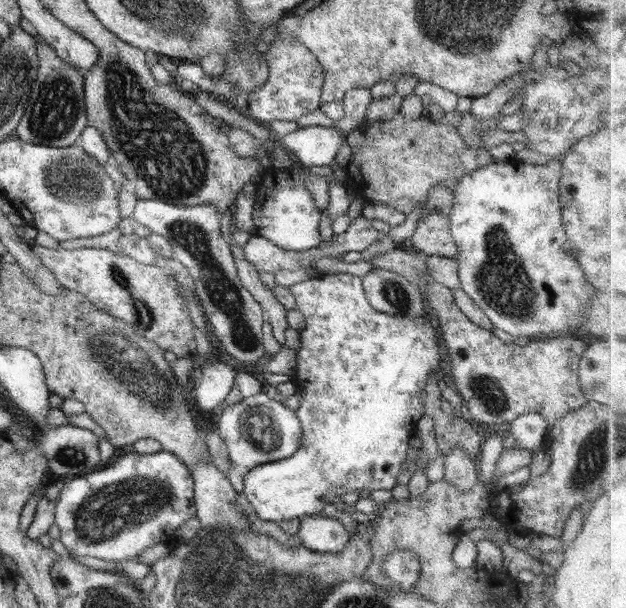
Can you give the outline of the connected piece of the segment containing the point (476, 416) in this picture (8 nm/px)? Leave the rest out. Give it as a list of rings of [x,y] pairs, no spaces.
[[[432,282],[427,293],[427,306],[432,319],[439,324],[439,336],[447,346],[449,360],[451,360],[451,374],[453,388],[463,399],[463,408],[467,419],[475,423],[513,424],[517,417],[527,413],[538,414],[545,419],[549,428],[566,417],[573,409],[580,409],[587,403],[588,397],[583,393],[578,378],[578,364],[589,345],[589,338],[585,336],[561,336],[551,339],[531,341],[528,345],[503,343],[495,337],[492,331],[479,328],[479,325],[467,319],[454,303],[452,291],[439,283]]]

